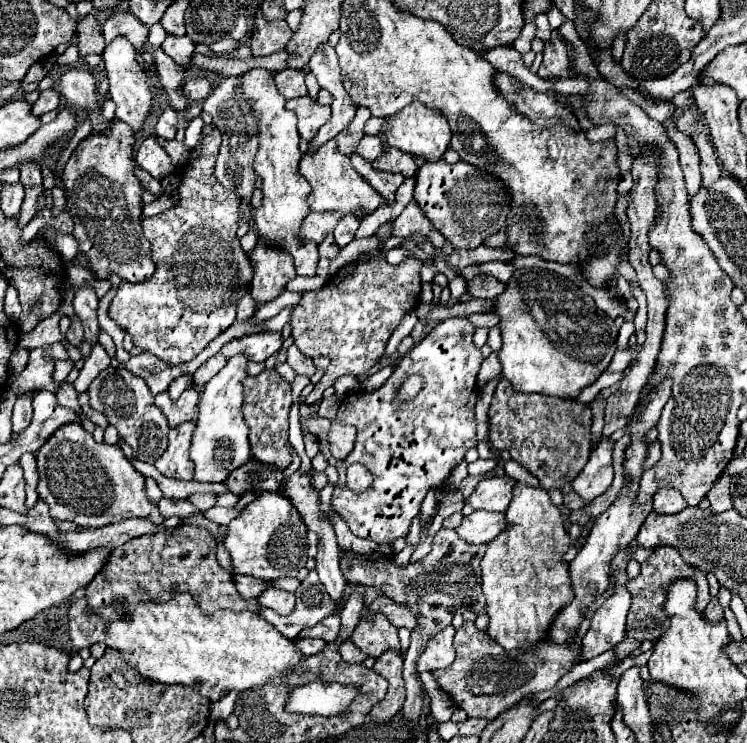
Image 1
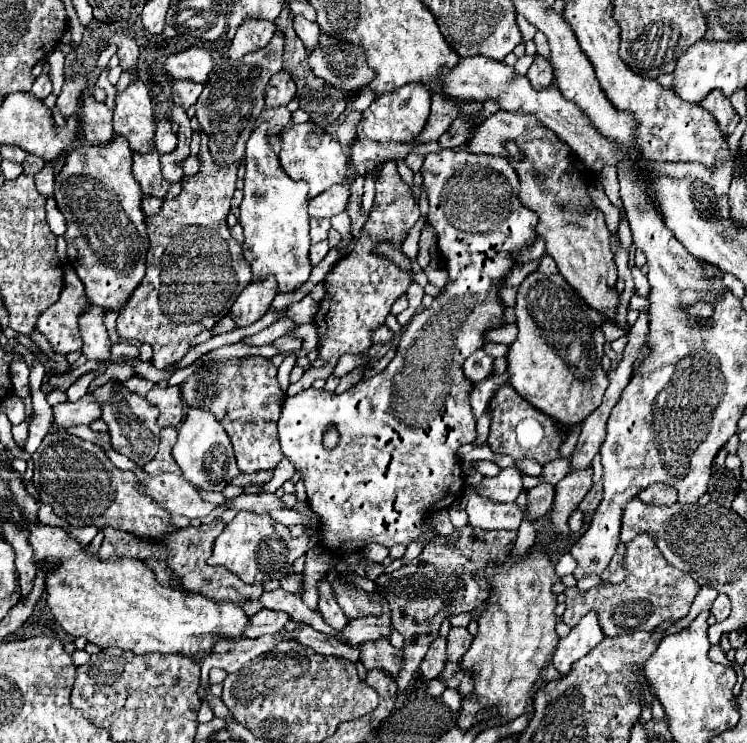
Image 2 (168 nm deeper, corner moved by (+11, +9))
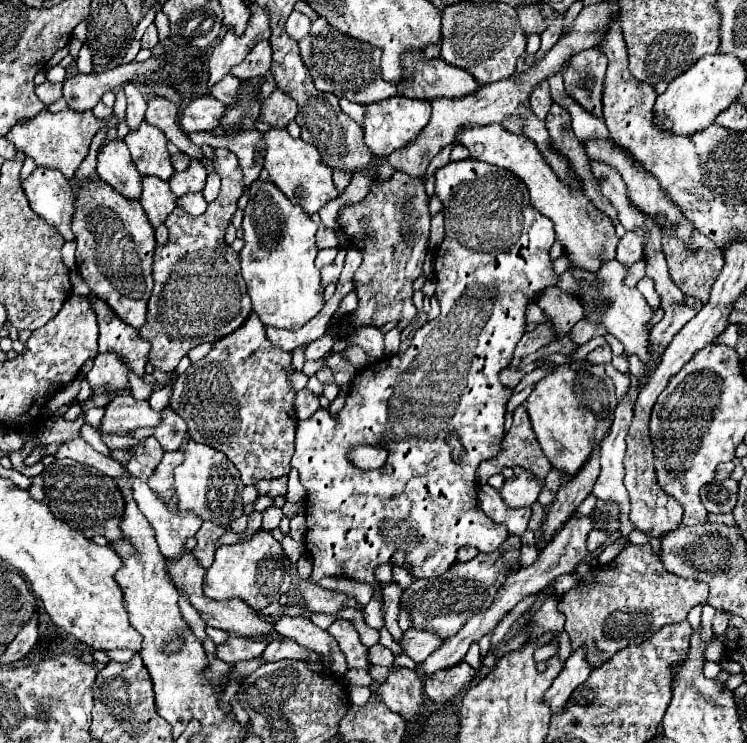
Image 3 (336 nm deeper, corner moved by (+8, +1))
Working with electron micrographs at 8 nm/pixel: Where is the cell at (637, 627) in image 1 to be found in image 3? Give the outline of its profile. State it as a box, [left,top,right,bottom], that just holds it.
[558,543,708,667]

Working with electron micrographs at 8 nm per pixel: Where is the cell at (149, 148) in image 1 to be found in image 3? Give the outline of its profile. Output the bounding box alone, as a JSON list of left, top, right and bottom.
[142,177,176,227]

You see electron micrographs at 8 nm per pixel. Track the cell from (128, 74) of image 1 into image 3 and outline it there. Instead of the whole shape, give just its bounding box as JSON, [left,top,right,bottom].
[124,121,174,181]

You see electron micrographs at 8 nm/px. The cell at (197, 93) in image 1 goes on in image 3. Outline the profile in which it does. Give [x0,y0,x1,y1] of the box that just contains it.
[180,97,224,133]

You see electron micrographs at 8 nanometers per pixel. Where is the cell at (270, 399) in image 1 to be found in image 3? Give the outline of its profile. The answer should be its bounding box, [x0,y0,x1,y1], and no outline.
[170,313,298,485]

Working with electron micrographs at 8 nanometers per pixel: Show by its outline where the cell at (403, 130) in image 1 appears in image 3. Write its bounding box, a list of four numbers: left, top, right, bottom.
[362,97,430,157]

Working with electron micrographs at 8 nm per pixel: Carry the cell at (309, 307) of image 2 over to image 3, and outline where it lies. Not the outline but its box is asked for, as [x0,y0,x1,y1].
[322,249,346,285]

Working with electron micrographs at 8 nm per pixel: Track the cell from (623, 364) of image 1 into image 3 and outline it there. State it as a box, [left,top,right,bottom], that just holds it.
[605,363,630,402]

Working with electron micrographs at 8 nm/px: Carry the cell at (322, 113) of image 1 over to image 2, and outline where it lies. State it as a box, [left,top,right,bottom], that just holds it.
[257,107,293,135]

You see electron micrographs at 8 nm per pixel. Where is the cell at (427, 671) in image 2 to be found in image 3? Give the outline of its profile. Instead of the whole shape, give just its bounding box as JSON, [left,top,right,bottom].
[424,661,476,703]

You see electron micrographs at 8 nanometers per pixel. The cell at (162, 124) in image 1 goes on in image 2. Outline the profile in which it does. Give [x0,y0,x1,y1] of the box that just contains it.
[155,119,177,153]

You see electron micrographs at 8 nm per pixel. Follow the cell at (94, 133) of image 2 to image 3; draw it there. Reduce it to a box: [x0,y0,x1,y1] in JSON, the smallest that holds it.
[98,139,142,201]

